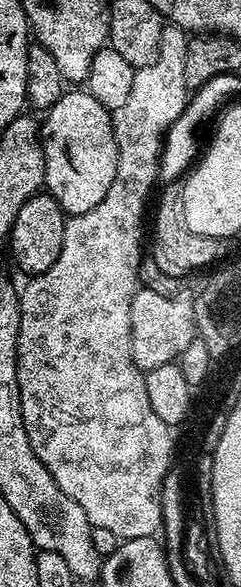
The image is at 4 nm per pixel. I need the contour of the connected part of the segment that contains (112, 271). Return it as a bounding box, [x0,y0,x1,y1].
[17,24,191,540]

